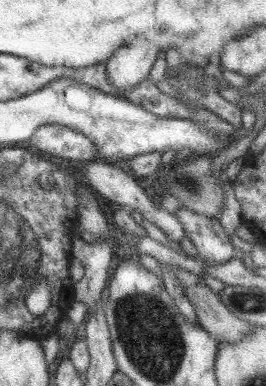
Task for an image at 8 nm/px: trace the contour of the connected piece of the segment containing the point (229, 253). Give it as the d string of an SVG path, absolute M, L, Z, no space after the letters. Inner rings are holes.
M186 208L175 212L174 216L184 227L186 238L197 250L197 258L206 263L222 264L236 256L237 250L232 246L218 218L208 218Z

